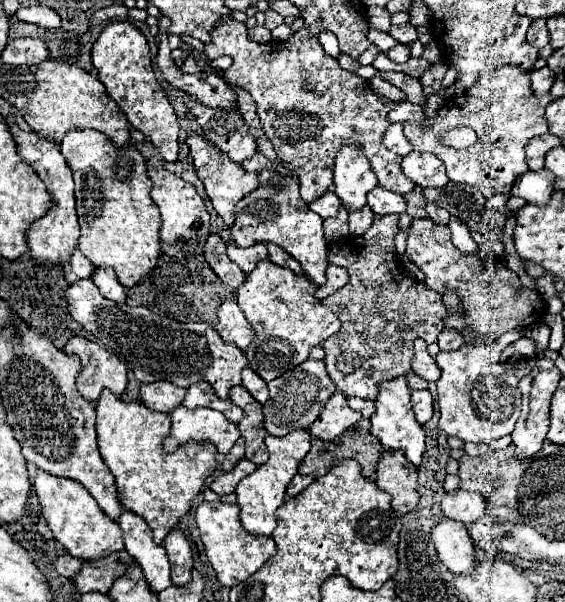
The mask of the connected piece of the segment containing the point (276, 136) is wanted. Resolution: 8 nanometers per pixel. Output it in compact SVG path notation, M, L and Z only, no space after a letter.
M228 17L212 31L212 41L204 47L204 53L208 59L218 59L222 55L234 59L224 71L224 77L246 89L256 101L262 129L274 143L278 157L296 167L300 195L306 203L322 197L332 185L336 151L348 143L358 145L366 153L384 189L406 195L416 187L400 169L402 157L382 145L384 131L390 125L388 113L398 101L378 97L364 79L344 71L338 61L322 49L320 41L310 35L308 27L298 29L284 43L256 43L250 39L246 23Z

